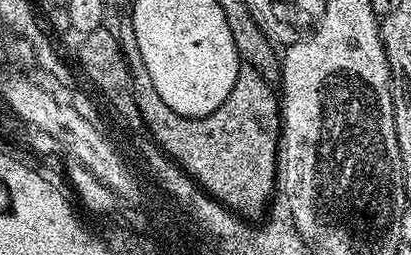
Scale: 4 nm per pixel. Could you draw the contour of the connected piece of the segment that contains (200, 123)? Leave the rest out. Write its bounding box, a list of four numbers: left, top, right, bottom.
[127,64,281,218]

